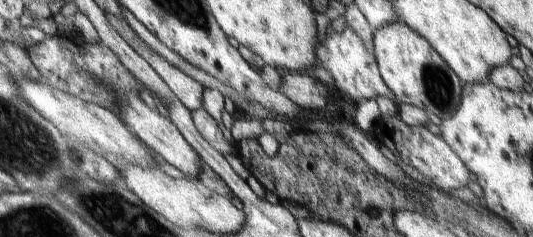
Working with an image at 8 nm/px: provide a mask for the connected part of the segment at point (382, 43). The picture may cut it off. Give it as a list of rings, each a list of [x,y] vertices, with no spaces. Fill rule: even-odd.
[[[401,21],[379,25],[371,33],[371,45],[379,77],[399,103],[413,105],[425,111],[431,119],[445,119],[453,113],[453,109],[457,109],[461,89],[457,77],[427,45],[427,41],[413,33],[407,25],[403,25]]]

